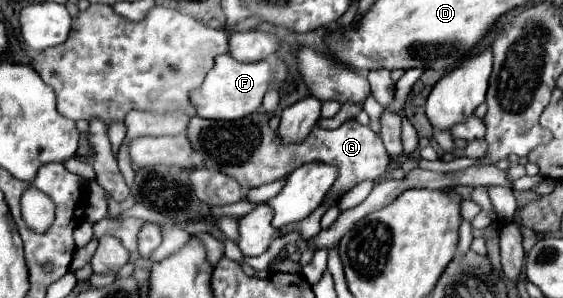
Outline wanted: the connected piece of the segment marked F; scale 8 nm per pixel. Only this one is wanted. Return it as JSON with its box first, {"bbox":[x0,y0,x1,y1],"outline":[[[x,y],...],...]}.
{"bbox":[191,54,287,120],"outline":[[[221,54],[215,60],[213,70],[207,74],[201,88],[197,88],[191,94],[191,102],[197,108],[197,114],[201,118],[213,118],[213,120],[239,120],[241,116],[249,116],[259,110],[263,96],[267,92],[267,86],[275,86],[281,90],[281,86],[287,80],[287,64],[281,58],[275,60],[259,60],[259,62],[237,62],[231,54]]]}

